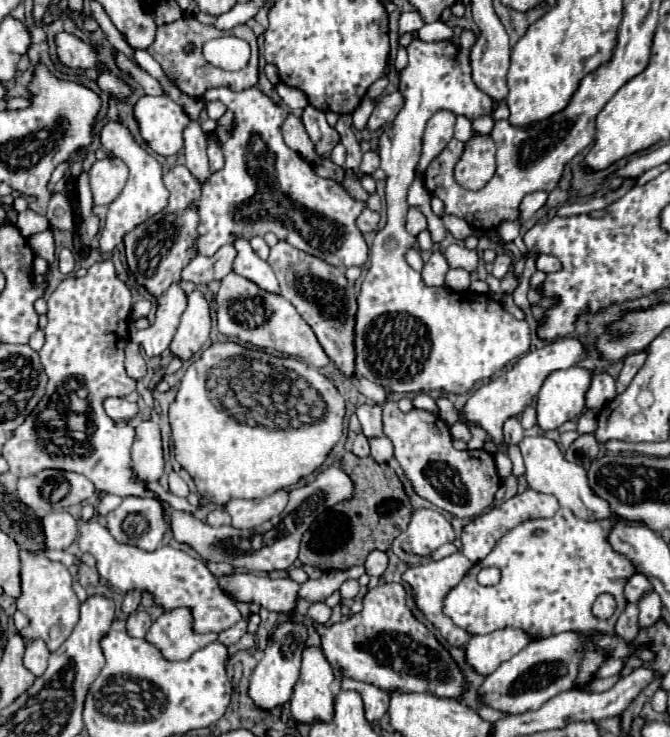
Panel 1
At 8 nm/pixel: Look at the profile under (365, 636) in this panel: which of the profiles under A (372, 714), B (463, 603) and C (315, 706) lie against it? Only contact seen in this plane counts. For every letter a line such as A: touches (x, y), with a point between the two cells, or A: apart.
A: touches (367, 682)
B: apart
C: touches (328, 660)

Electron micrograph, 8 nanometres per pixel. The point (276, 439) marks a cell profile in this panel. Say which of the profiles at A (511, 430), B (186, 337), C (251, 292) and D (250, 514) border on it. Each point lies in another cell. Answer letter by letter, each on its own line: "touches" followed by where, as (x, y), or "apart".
A: apart
B: touches (200, 351)
C: touches (284, 357)
D: touches (255, 498)

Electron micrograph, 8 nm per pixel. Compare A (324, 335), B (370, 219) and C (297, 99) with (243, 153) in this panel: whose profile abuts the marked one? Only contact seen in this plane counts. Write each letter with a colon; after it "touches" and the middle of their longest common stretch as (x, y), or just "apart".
A: touches (311, 255)
B: touches (355, 221)
C: touches (286, 107)

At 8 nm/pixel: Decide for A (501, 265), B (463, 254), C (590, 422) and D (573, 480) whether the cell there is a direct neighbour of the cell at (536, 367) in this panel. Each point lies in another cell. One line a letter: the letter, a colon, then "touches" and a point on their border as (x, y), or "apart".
A: apart
B: apart
C: apart
D: touches (522, 458)

